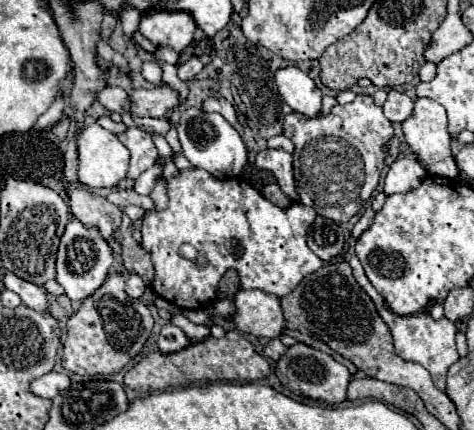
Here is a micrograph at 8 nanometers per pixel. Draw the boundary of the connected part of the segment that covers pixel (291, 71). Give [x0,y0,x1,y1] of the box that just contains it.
[274,66,322,118]

